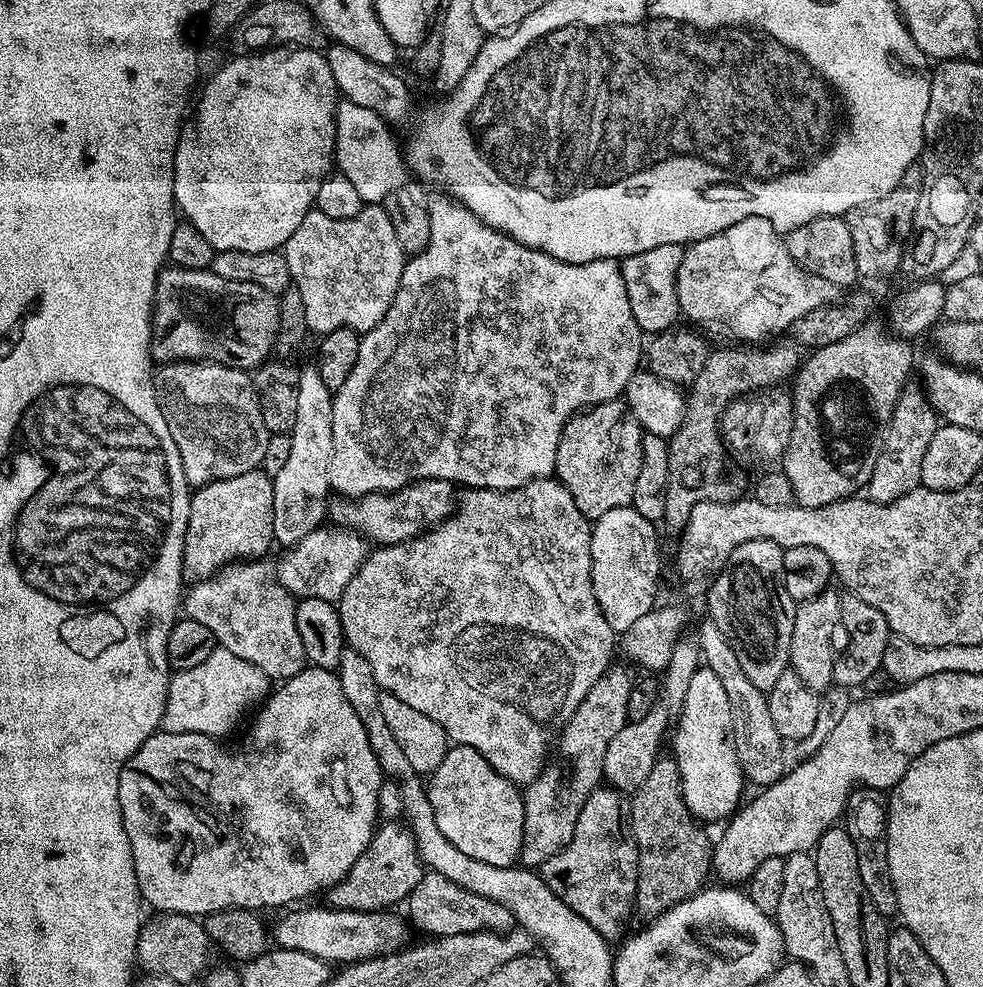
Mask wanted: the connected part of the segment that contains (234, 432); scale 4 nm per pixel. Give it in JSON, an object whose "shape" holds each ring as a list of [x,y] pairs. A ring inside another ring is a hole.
{"shape":[[[175,360],[173,364],[159,365],[152,381],[162,418],[166,418],[166,426],[170,426],[170,438],[174,438],[174,446],[178,446],[178,458],[182,458],[182,470],[189,485],[209,484],[260,468],[270,433],[266,422],[262,422],[260,395],[256,393],[253,377],[245,369],[194,360]]]}

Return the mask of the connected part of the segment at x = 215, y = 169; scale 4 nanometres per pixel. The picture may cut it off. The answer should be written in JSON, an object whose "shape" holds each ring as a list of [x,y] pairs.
{"shape":[[[285,46],[285,47],[282,47],[282,48],[269,48],[269,49],[267,49],[267,50],[256,50],[256,51],[253,51],[253,52],[252,52],[252,53],[251,53],[251,54],[244,54],[244,55],[248,55],[248,56],[236,56],[236,57],[234,57],[234,58],[233,58],[233,60],[228,60],[228,61],[226,61],[226,62],[225,62],[225,64],[224,64],[224,65],[222,65],[222,66],[221,66],[221,68],[220,68],[220,69],[218,69],[218,70],[217,70],[217,72],[216,72],[216,73],[214,73],[214,74],[213,74],[213,76],[212,76],[212,77],[210,77],[210,78],[209,78],[209,80],[208,80],[208,85],[206,85],[206,86],[205,86],[205,88],[204,88],[204,97],[202,97],[202,98],[201,98],[201,100],[200,100],[200,101],[198,101],[198,102],[197,102],[197,104],[196,104],[196,117],[194,117],[194,118],[193,118],[193,120],[192,120],[192,128],[188,128],[188,127],[185,127],[185,128],[184,128],[184,129],[183,129],[183,131],[181,131],[181,133],[180,133],[180,141],[179,141],[179,142],[178,142],[178,146],[177,146],[177,147],[176,147],[176,157],[175,157],[175,158],[174,158],[174,198],[175,198],[175,199],[176,199],[176,206],[177,206],[177,209],[179,209],[179,211],[180,211],[180,212],[181,212],[181,213],[182,213],[182,216],[183,216],[183,219],[184,219],[184,220],[185,220],[185,221],[187,221],[187,223],[189,223],[189,224],[192,224],[192,225],[193,225],[193,226],[194,226],[194,227],[196,227],[196,229],[197,229],[197,230],[198,230],[198,234],[202,234],[202,238],[206,238],[206,242],[210,242],[210,246],[211,246],[211,247],[212,247],[212,250],[213,250],[213,253],[217,253],[217,252],[275,252],[275,251],[277,251],[277,250],[280,250],[280,249],[283,249],[283,247],[284,247],[284,243],[285,243],[285,242],[287,242],[287,240],[288,240],[288,239],[289,239],[289,238],[290,238],[290,234],[294,234],[294,230],[298,230],[298,226],[302,226],[302,218],[306,218],[306,214],[307,214],[307,213],[308,213],[308,212],[311,212],[311,211],[313,211],[313,208],[314,208],[314,205],[315,205],[315,203],[316,203],[316,195],[317,195],[317,194],[318,194],[318,186],[322,186],[322,182],[323,182],[323,181],[324,181],[324,179],[325,179],[325,178],[326,178],[326,177],[327,177],[327,176],[328,176],[328,175],[329,175],[329,174],[330,174],[330,173],[331,173],[331,172],[332,172],[332,171],[333,171],[333,168],[334,168],[334,157],[335,157],[335,155],[336,155],[336,105],[337,105],[337,103],[338,103],[338,89],[337,89],[337,87],[336,87],[336,83],[335,83],[335,82],[334,82],[334,74],[333,74],[333,73],[332,73],[332,70],[333,70],[333,69],[332,69],[332,68],[331,68],[331,66],[329,66],[329,64],[328,64],[328,57],[327,57],[327,55],[325,55],[325,53],[324,53],[324,52],[323,52],[323,51],[320,51],[320,50],[317,50],[317,49],[315,49],[315,48],[298,48],[298,47],[295,47],[295,46]]]}

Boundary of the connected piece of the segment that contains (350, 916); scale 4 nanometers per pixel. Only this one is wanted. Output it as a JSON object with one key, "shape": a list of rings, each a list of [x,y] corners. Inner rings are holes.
{"shape":[[[300,906],[295,910],[288,910],[283,913],[285,916],[277,922],[276,932],[274,928],[275,947],[286,950],[302,950],[306,954],[325,962],[337,960],[340,966],[355,964],[362,960],[374,960],[377,957],[401,951],[405,947],[406,941],[404,939],[407,938],[409,929],[403,919],[400,921],[398,917],[390,916],[391,913],[382,910],[378,912],[351,912],[348,909],[332,909],[328,906],[325,908],[304,907],[308,906]]]}

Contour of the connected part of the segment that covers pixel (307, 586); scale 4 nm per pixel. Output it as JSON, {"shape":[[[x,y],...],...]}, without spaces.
{"shape":[[[321,526],[285,552],[288,553],[276,564],[276,573],[289,596],[300,600],[322,598],[336,602],[346,586],[350,586],[350,578],[354,578],[364,565],[364,559],[370,553],[370,544],[361,533],[339,526]]]}

